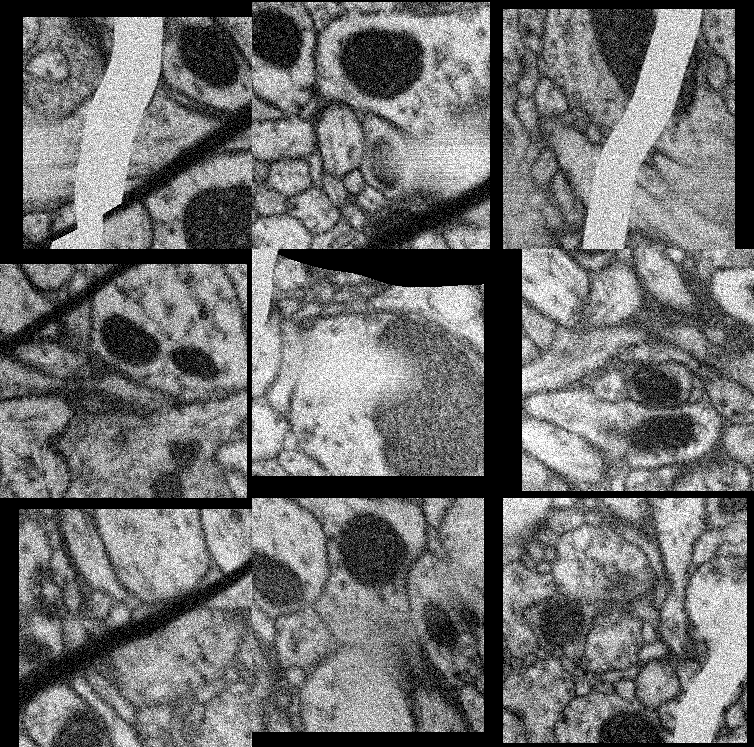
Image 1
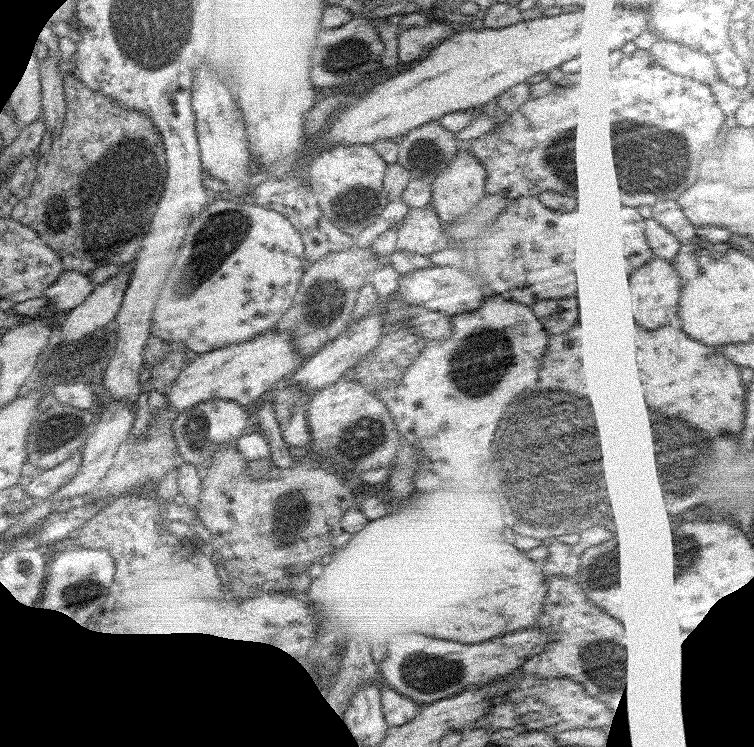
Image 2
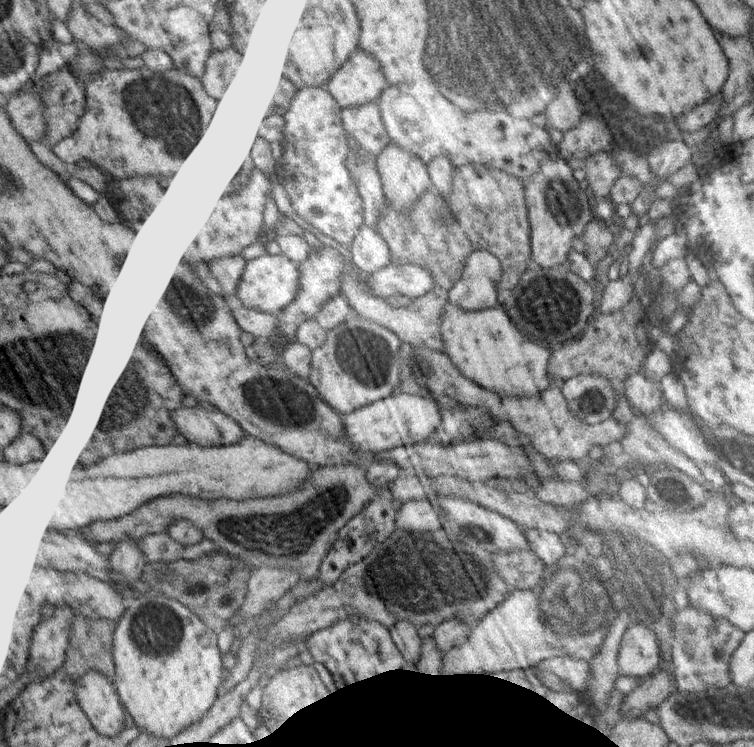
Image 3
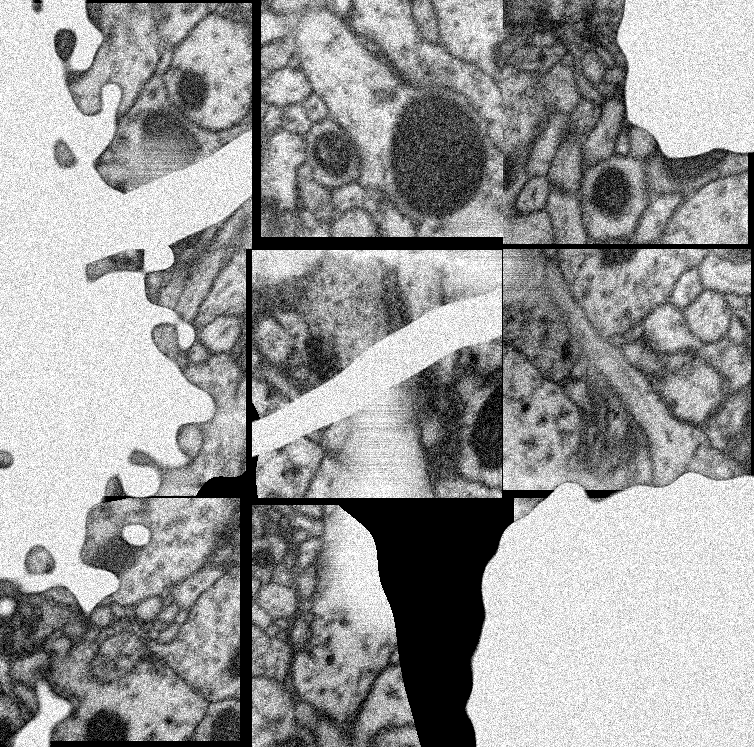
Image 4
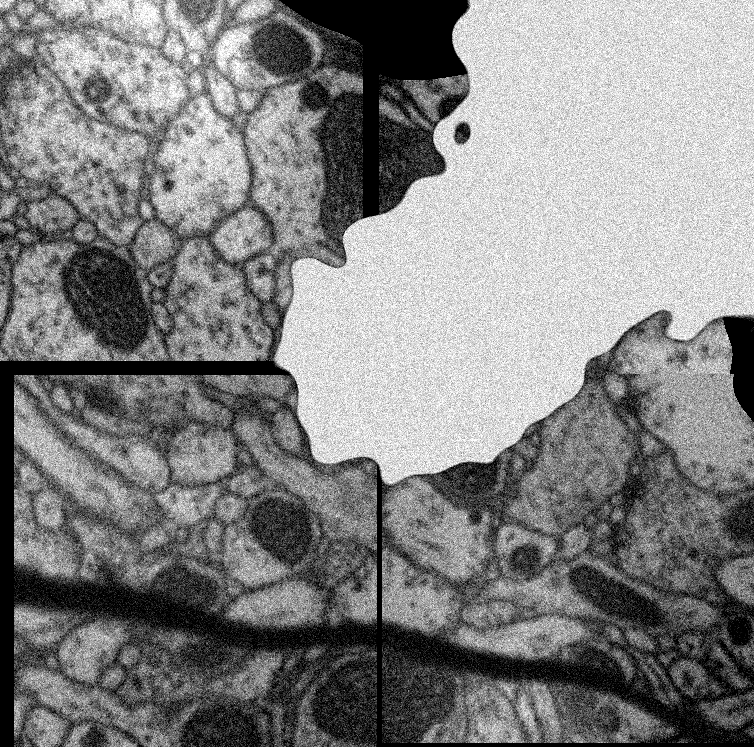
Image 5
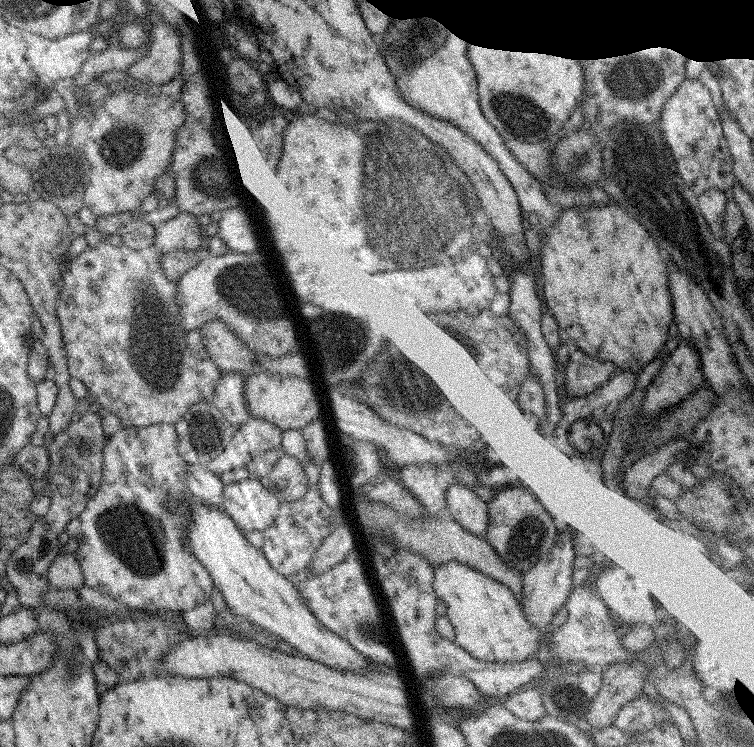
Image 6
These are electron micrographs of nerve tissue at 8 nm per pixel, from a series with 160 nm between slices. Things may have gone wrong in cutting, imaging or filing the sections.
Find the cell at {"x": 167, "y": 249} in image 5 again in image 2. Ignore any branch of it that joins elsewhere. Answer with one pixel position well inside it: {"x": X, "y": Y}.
{"x": 669, "y": 216}

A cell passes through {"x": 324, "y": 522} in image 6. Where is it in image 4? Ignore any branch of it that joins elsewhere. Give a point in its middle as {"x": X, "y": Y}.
{"x": 734, "y": 365}

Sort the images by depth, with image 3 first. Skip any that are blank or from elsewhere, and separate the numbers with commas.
3, 5, 2, 1, 6, 4

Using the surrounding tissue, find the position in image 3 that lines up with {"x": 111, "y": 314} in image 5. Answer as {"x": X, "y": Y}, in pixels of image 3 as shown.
{"x": 170, "y": 137}

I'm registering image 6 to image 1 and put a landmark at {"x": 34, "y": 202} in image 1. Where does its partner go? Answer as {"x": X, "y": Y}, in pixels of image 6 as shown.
{"x": 2, "y": 712}

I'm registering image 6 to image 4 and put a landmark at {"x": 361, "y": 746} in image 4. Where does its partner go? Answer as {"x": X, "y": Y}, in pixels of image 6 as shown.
{"x": 424, "y": 105}

